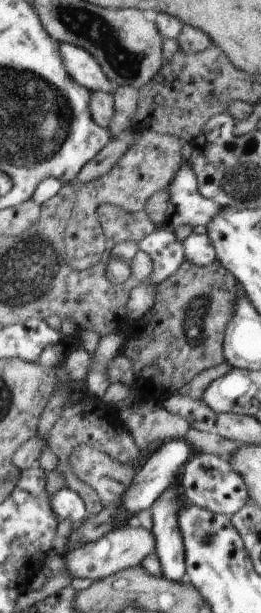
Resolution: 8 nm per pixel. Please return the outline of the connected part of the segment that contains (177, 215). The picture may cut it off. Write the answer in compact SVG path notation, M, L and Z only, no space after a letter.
M184 160L166 191L170 195L170 203L166 209L165 223L158 225L158 229L166 228L174 233L181 225L194 228L206 226L214 219L214 215L227 209L199 194L196 187L196 173L192 165Z

